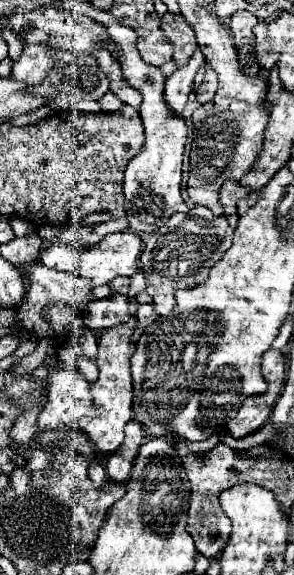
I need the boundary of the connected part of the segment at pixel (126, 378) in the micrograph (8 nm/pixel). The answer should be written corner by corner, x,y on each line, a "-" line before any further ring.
131,318
126,323
119,324
115,328
107,328
107,330
101,332
99,356
97,356
99,378
91,384
91,398
93,398
93,406
97,410
97,416
95,418
81,418
75,426
68,428
87,434
89,440
93,440
93,446
99,452
105,452
105,454
113,454
121,446
123,428
131,420
133,386
131,386
129,360
135,352
135,344
131,344
131,336
133,336
133,330
136,326
134,320
134,318

